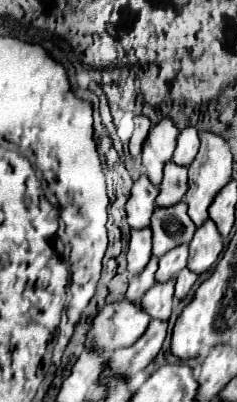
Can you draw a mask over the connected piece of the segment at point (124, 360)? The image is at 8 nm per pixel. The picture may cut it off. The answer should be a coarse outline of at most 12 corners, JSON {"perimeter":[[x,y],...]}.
{"perimeter":[[153,319],[141,339],[117,349],[109,371],[133,377],[161,351],[167,321]]}

